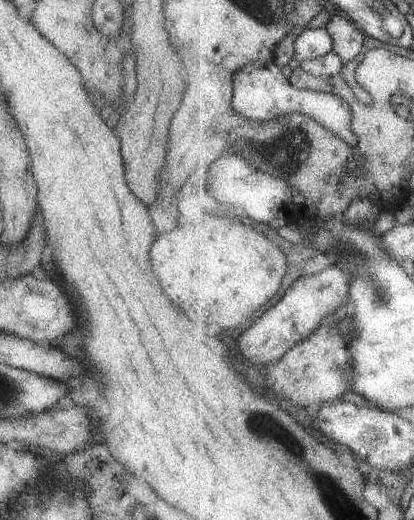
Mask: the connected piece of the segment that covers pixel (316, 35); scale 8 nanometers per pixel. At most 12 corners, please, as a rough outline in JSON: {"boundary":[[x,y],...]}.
{"boundary":[[306,29],[295,40],[295,58],[315,60],[335,50],[332,32]]}

